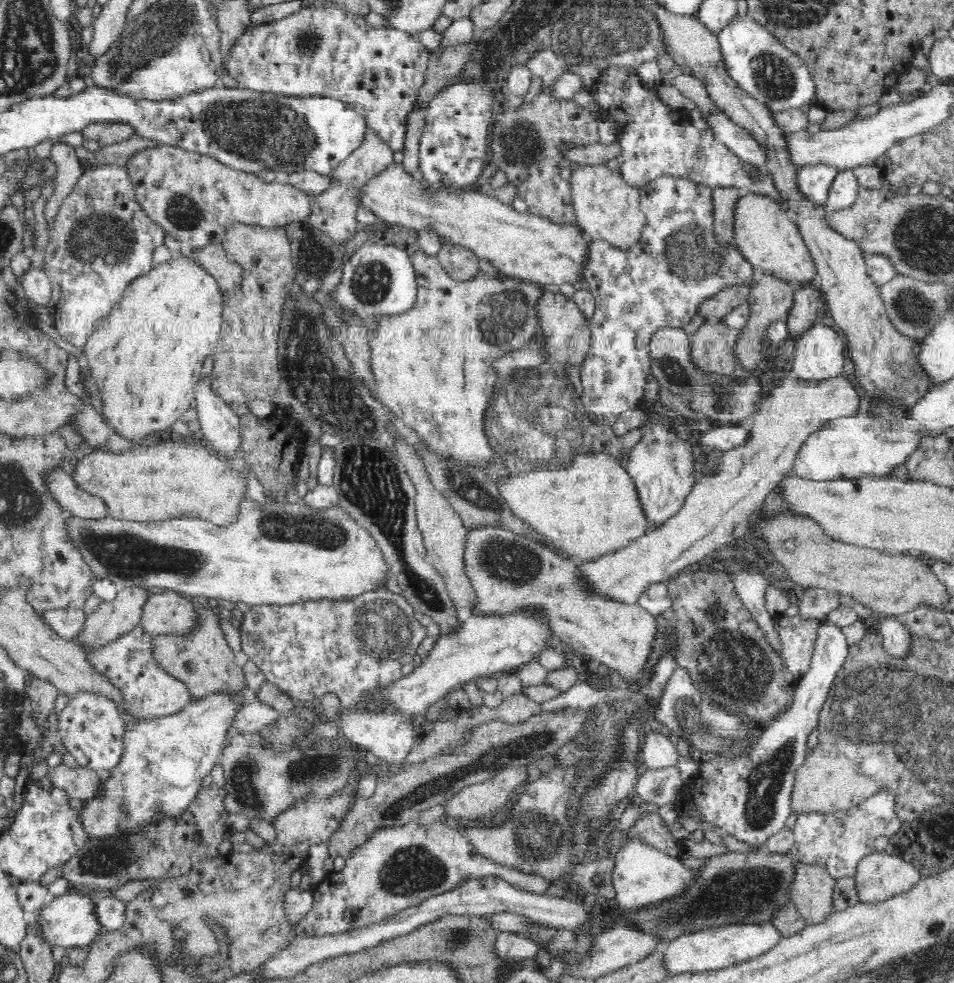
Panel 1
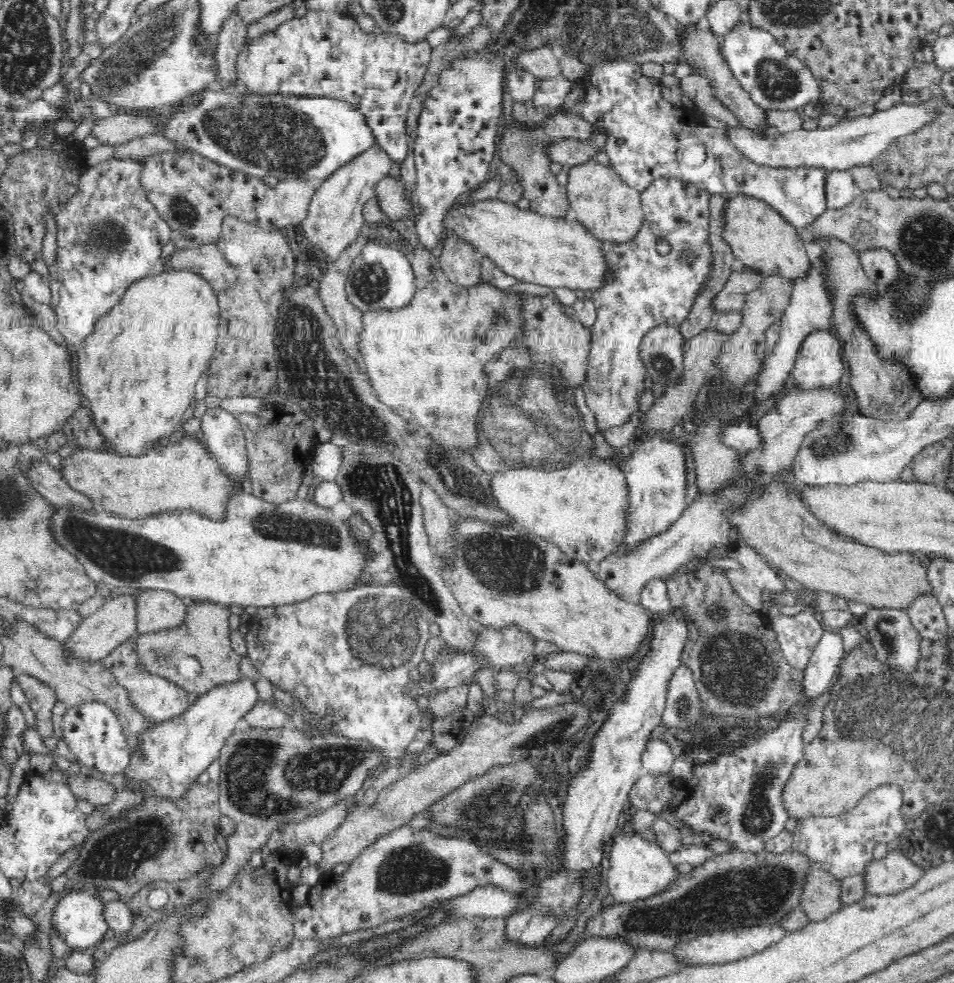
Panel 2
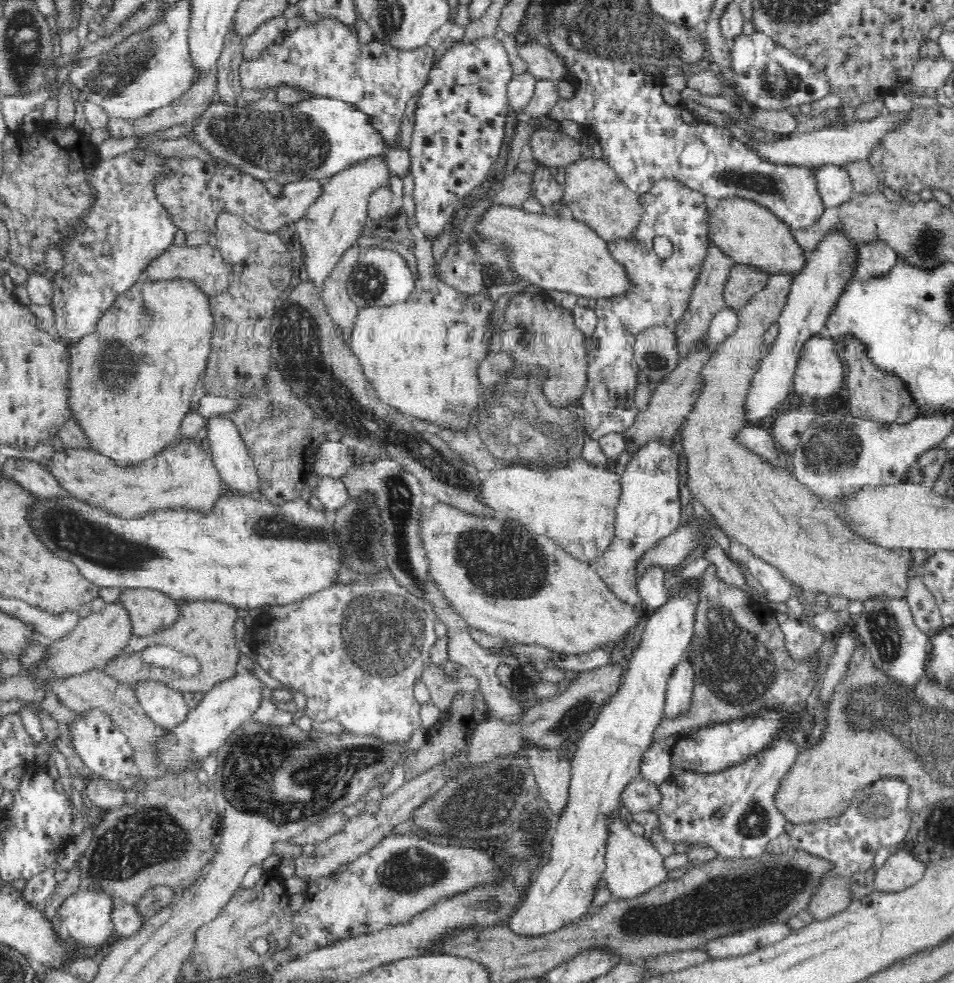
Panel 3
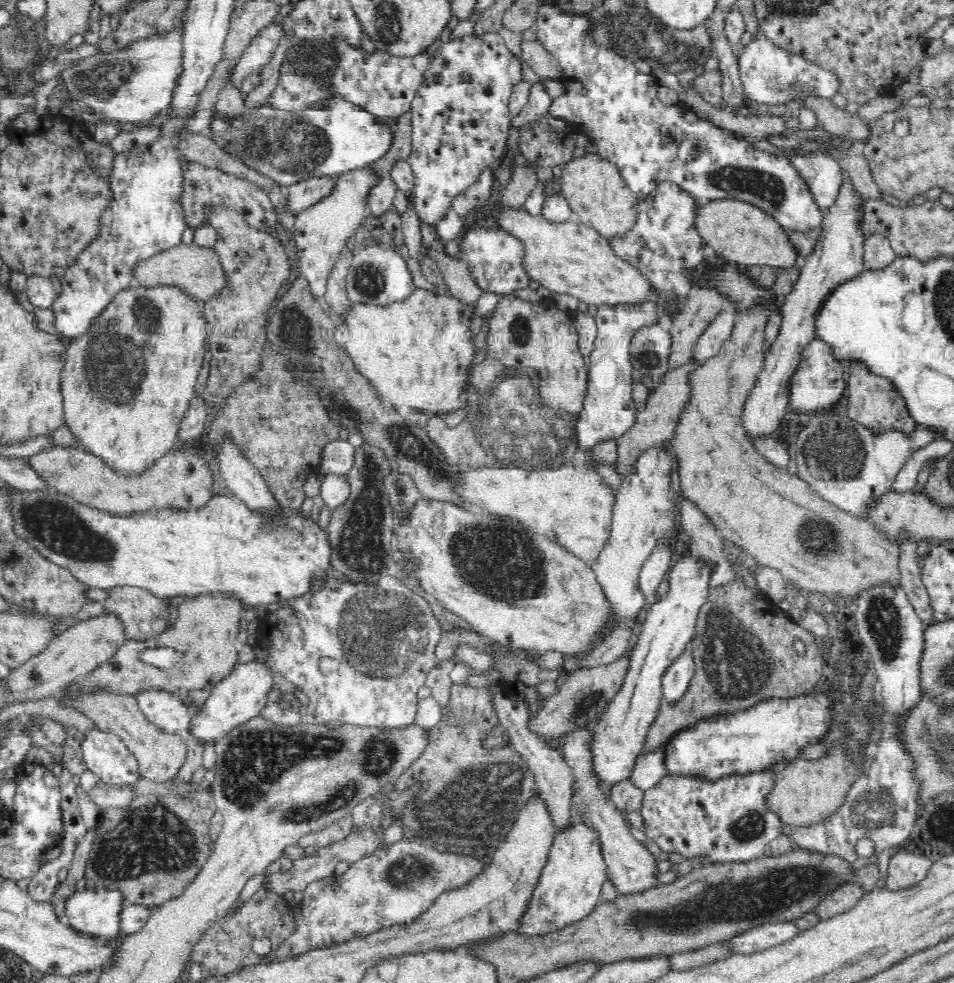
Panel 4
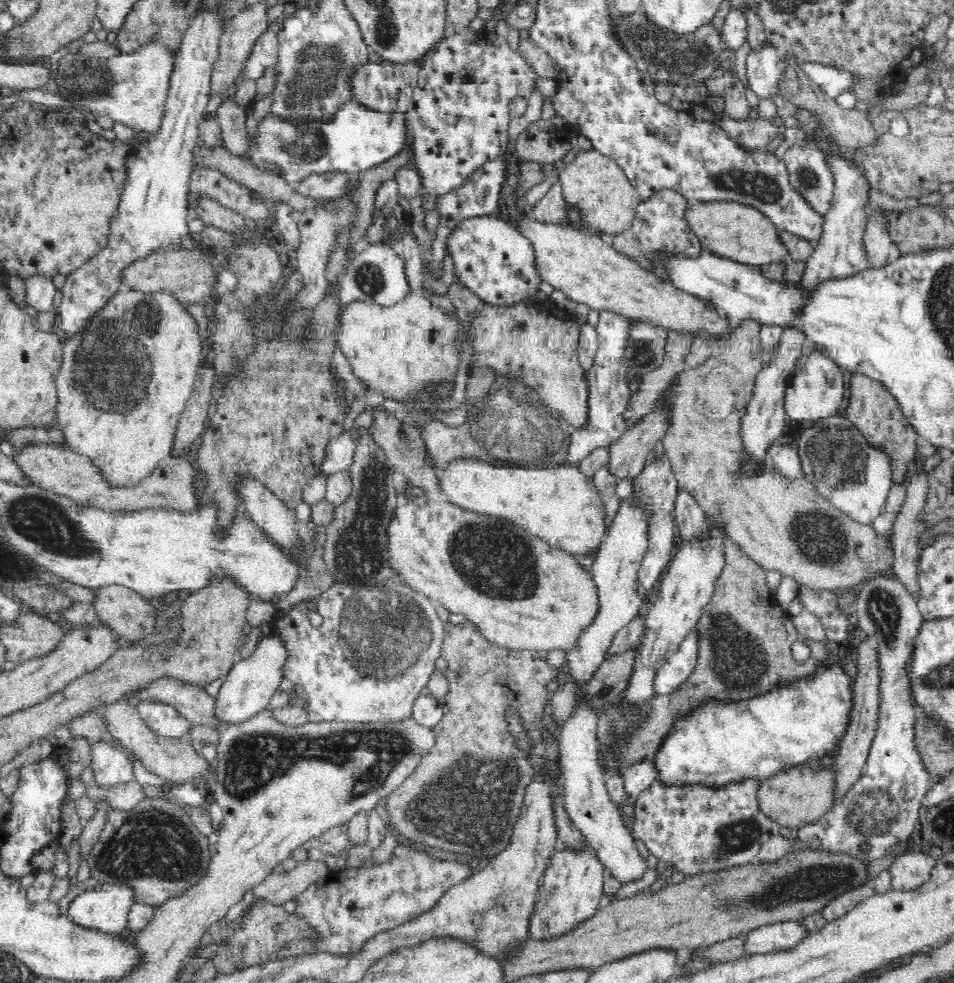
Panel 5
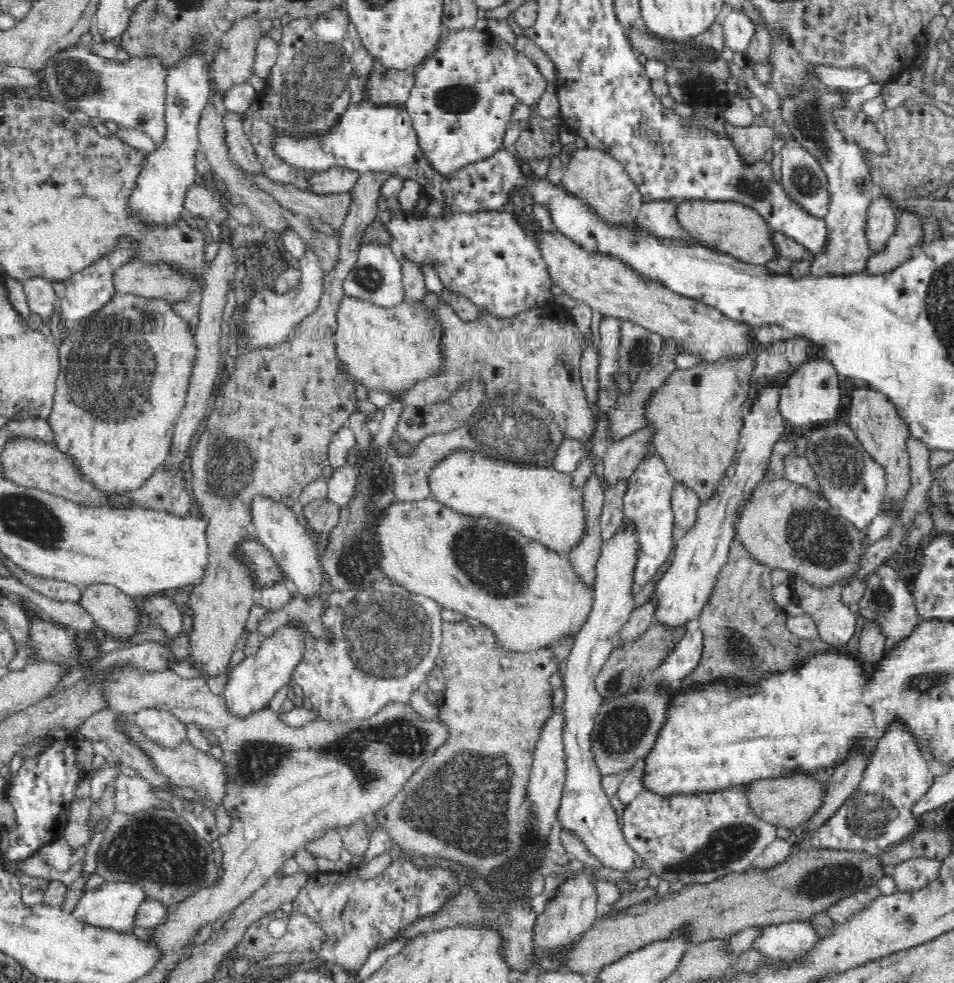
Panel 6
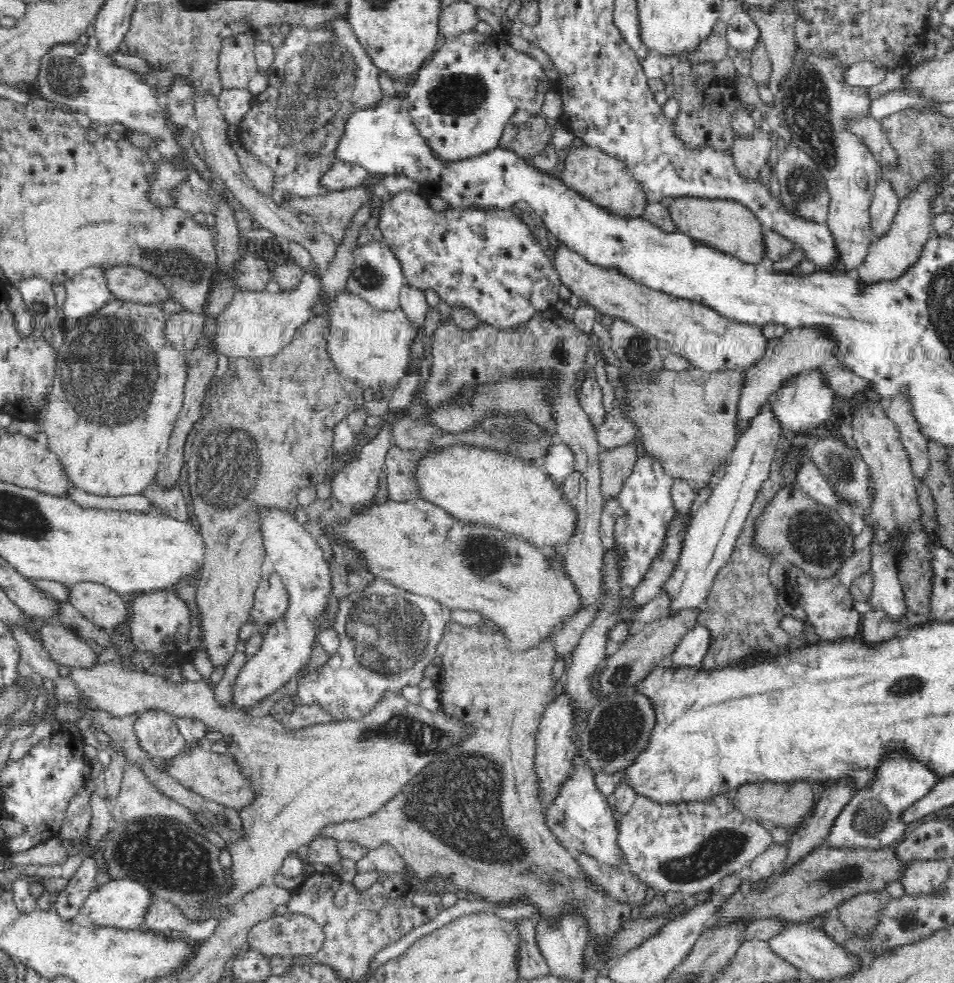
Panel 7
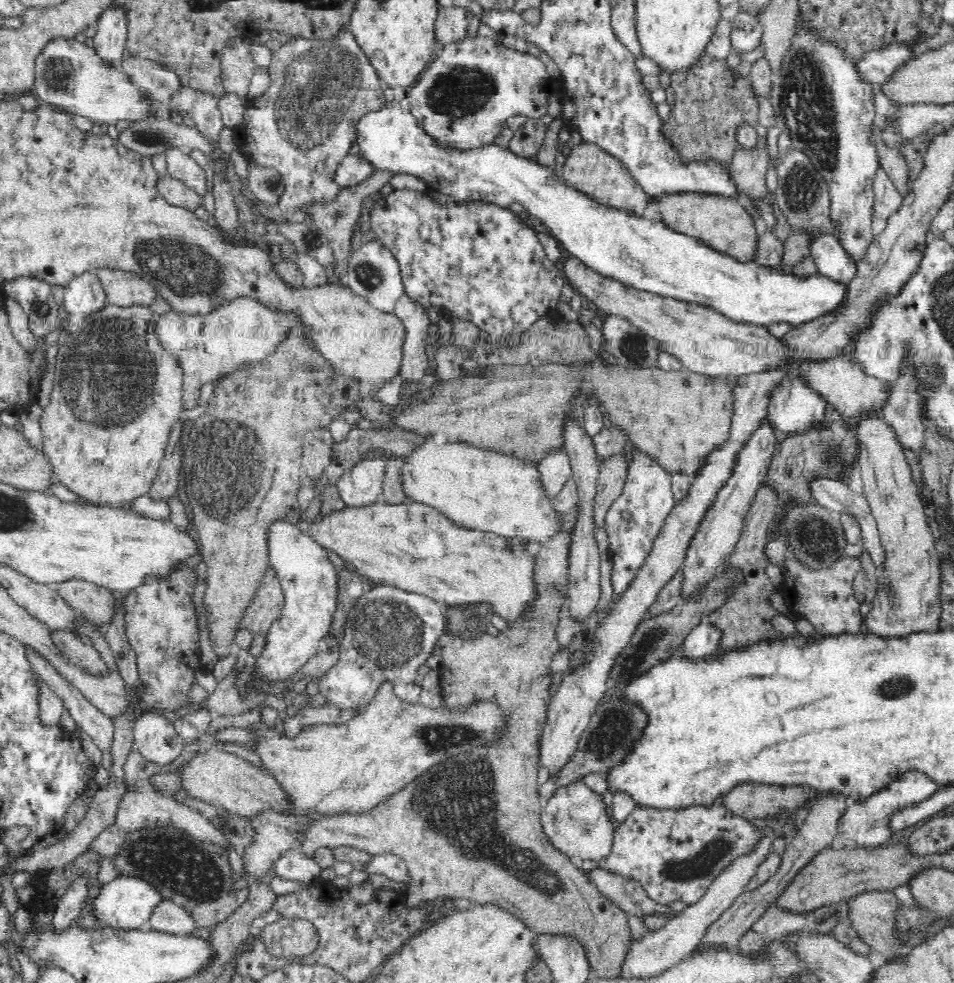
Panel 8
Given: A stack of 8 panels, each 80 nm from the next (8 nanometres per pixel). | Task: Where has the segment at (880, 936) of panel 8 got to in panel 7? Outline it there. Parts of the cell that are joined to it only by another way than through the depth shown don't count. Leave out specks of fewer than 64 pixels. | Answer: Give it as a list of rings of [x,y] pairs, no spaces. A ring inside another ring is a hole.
[[[884,889],[864,891],[842,902],[834,909],[834,915],[846,929],[860,928],[866,932],[886,900],[890,900],[890,894]]]

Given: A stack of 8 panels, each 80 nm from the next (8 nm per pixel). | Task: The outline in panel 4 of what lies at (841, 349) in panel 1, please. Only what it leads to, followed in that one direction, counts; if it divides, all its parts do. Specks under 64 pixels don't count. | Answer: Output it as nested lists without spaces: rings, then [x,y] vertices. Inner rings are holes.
[[[812,339],[803,350],[800,368],[792,377],[790,407],[796,414],[812,414],[829,410],[846,392],[846,372],[840,360],[832,353],[832,345],[822,339]]]

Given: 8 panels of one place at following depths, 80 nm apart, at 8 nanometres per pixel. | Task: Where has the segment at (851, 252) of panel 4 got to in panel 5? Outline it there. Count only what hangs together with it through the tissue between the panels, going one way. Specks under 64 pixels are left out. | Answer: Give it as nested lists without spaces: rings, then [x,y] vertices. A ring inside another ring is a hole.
[[[826,152],[826,157],[836,179],[834,196],[828,212],[823,215],[822,232],[816,240],[813,253],[805,260],[804,274],[798,282],[803,294],[816,292],[828,280],[848,278],[868,268],[863,236],[870,214],[870,184],[856,165],[844,161],[837,154]],[[788,325],[782,328],[780,341],[775,345],[774,356],[763,365],[763,370],[755,380],[753,396],[745,407],[741,420],[741,437],[744,447],[751,455],[751,464],[762,464],[767,461],[766,449],[776,438],[788,434],[790,421],[784,410],[786,392],[791,382],[791,377],[797,372],[798,361],[802,358],[804,344],[807,342],[806,333],[802,327]]]

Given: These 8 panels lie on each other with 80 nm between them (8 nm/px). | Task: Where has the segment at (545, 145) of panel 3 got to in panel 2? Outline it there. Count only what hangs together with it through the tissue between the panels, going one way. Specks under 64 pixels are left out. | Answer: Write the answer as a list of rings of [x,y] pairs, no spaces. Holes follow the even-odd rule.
[[[558,139],[548,146],[548,155],[553,162],[574,167],[596,161],[600,147],[591,141]]]

